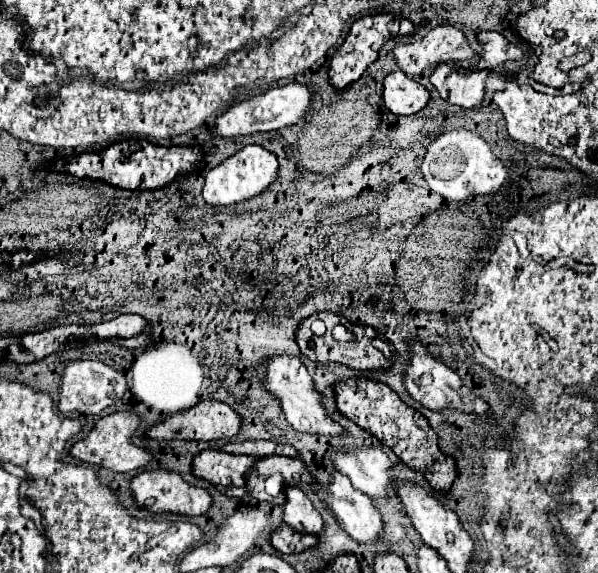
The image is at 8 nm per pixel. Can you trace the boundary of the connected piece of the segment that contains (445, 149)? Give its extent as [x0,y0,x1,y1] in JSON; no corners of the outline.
[422,131,510,201]

